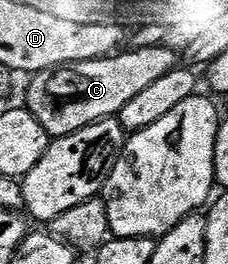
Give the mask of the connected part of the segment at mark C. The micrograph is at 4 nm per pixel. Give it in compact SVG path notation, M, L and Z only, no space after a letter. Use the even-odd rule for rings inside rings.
M160 46L156 48L134 48L118 51L112 56L104 56L98 60L88 60L87 62L71 62L70 64L60 64L54 68L48 68L42 72L32 73L28 77L29 89L25 92L24 107L47 130L50 138L75 134L75 130L83 130L100 120L108 120L116 117L131 102L131 98L137 97L142 90L147 90L147 86L152 86L163 74L167 74L171 69L178 67L179 56L176 51Z

